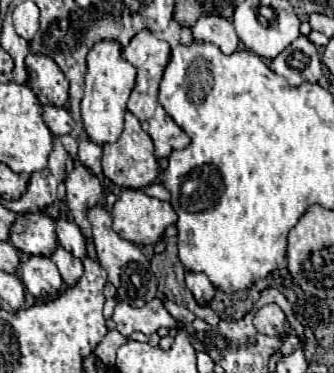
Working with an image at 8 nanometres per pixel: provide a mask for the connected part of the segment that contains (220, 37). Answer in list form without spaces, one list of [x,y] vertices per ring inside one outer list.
[[[202,16],[192,28],[194,42],[210,42],[218,46],[224,54],[234,54],[238,48],[238,36],[232,22],[220,16]]]

